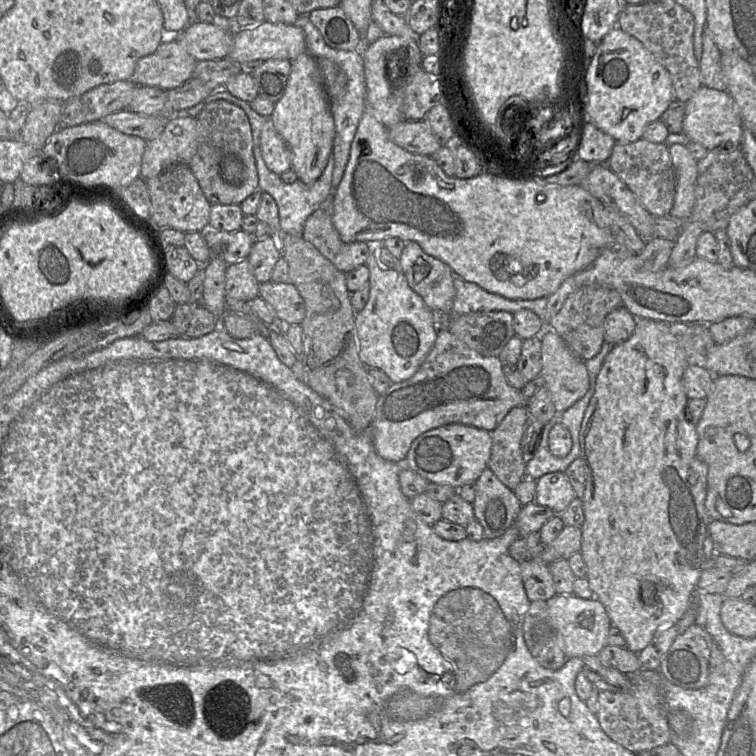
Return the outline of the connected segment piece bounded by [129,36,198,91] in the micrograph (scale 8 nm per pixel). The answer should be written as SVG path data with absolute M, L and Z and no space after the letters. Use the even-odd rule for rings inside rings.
M174 36L163 37L163 42L153 54L137 61L129 80L138 86L169 91L193 77L197 62Z

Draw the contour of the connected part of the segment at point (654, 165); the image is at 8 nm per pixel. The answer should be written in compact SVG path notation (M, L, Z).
M643 138L632 143L616 143L607 165L627 184L649 213L658 217L669 215L675 199L676 173L666 143L653 143Z

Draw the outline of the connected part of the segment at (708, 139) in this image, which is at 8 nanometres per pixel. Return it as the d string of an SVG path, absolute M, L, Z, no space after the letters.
M703 85L686 102L683 131L692 141L702 144L709 151L717 148L734 151L740 146L743 134L740 113L730 94Z

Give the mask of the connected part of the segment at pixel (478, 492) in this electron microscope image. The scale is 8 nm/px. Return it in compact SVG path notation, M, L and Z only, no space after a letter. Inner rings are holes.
M487 467L475 481L475 519L483 526L485 538L500 537L514 525L522 507L515 492Z

